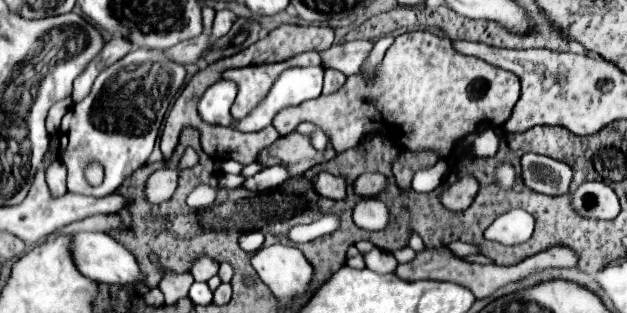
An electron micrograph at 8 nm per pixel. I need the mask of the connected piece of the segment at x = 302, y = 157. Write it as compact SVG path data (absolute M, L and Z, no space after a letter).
M290 134L290 136L278 138L274 144L264 148L264 152L260 152L256 162L262 166L284 166L288 168L290 176L302 176L306 170L318 164L326 164L334 156L336 152L330 144L324 152L318 152L308 144L306 136Z

